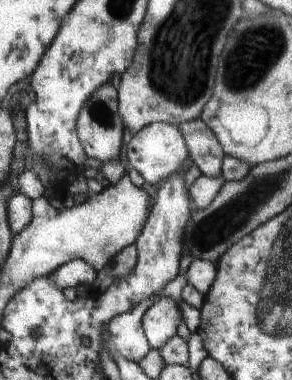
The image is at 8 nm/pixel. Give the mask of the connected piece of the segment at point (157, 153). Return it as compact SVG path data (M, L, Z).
M162 121L148 124L129 140L125 146L129 164L151 185L161 183L168 176L179 172L184 164L190 159L191 153L188 150L184 135L177 128L177 125L163 123Z

